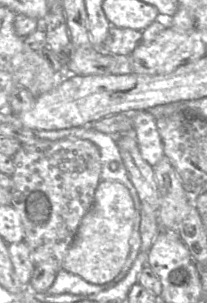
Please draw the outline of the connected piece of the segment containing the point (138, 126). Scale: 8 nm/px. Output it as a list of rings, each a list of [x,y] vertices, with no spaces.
[[[149,111],[124,112],[132,114],[133,135],[143,159],[152,167],[165,155],[156,126],[156,118]]]

